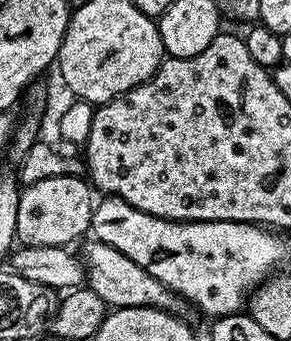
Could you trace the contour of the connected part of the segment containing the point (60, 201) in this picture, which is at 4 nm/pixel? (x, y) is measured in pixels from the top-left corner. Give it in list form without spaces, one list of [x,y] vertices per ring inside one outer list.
[[[74,174],[50,176],[50,180],[38,180],[38,184],[24,186],[18,200],[16,242],[20,246],[67,247],[71,247],[72,242],[79,243],[92,229],[92,194],[93,187],[83,177]]]

